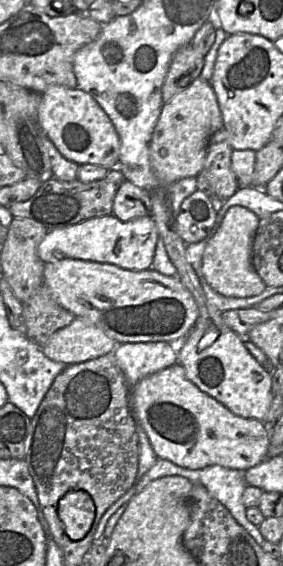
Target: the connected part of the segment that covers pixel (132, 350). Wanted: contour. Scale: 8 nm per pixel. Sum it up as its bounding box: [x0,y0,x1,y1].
[113,342,178,410]

